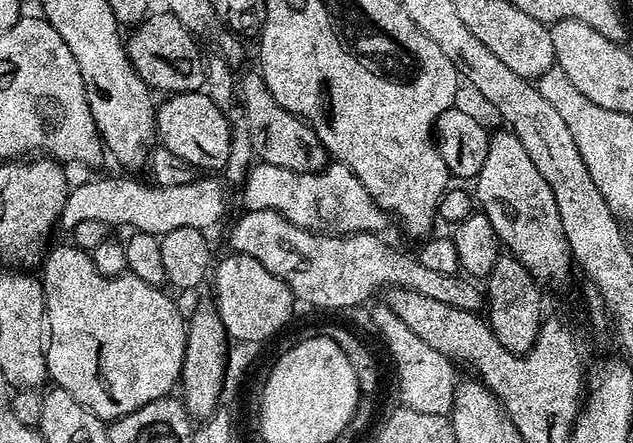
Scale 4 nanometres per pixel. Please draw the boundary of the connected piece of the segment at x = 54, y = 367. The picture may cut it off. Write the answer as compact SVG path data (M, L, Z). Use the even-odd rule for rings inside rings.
M66 242L58 248L53 248L44 253L43 263L40 265L39 279L43 286L43 294L45 295L45 327L47 329L47 343L45 345L45 371L48 379L54 385L63 390L67 390L67 394L71 394L71 398L75 398L75 402L79 402L83 406L87 406L87 410L91 410L91 414L95 414L99 419L106 422L112 422L121 416L131 414L135 410L139 410L139 406L147 406L147 402L155 402L159 398L170 395L178 387L181 379L181 370L183 368L185 335L186 335L186 317L181 316L177 309L176 299L172 295L170 297L156 284L148 284L143 282L143 278L135 278L128 274L119 276L104 276L99 274L99 270L95 270L95 262L92 255L84 248L78 248L72 243Z

